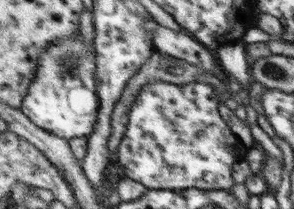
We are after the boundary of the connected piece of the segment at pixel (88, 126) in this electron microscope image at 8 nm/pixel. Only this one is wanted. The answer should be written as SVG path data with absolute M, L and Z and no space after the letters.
M80 32L74 34L74 38L56 40L42 52L37 78L30 84L20 110L38 128L68 141L80 136L89 138L97 128L97 116L101 110L96 76L97 50L94 43L86 44Z

